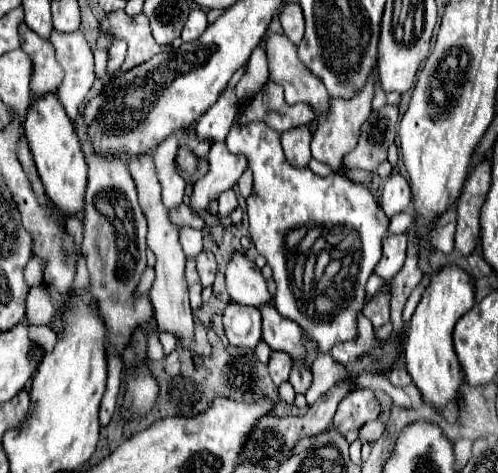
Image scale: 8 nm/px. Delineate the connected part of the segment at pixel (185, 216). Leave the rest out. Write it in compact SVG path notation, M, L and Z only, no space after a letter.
M184 203L175 209L169 210L169 217L178 230L185 226L202 230L206 225L204 218L200 215L195 215L190 207Z

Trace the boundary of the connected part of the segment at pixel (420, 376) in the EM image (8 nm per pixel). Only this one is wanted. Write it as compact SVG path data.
M451 263L431 273L431 281L423 291L421 301L409 323L409 335L405 343L405 363L407 371L421 391L427 403L433 403L437 409L445 409L447 401L459 397L459 385L463 381L463 373L459 369L459 361L455 361L455 349L451 345L451 333L457 321L471 311L475 305L475 289L471 275L459 265Z

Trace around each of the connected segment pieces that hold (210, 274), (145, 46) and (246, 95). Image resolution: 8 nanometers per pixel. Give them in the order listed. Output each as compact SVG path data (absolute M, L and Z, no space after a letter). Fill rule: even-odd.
M203 251L197 257L197 273L199 273L199 279L201 279L203 287L213 285L215 273L217 273L217 261L215 261L215 255L211 251Z
M119 11L107 15L99 23L103 25L103 31L109 31L113 35L113 39L123 39L129 45L123 71L133 69L135 65L141 65L141 59L151 59L153 55L163 51L163 47L153 39L145 15L129 17L125 11Z
M259 45L259 47L253 51L253 55L251 55L251 59L249 59L249 63L247 63L245 75L241 77L241 81L239 81L237 89L235 89L237 97L239 97L241 101L251 99L251 97L253 97L257 91L261 91L263 85L269 81L267 75L269 75L269 73L267 73L265 51L263 51L263 47Z

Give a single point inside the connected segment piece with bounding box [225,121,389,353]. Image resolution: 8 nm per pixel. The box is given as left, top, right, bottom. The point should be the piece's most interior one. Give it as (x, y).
(283, 198)

